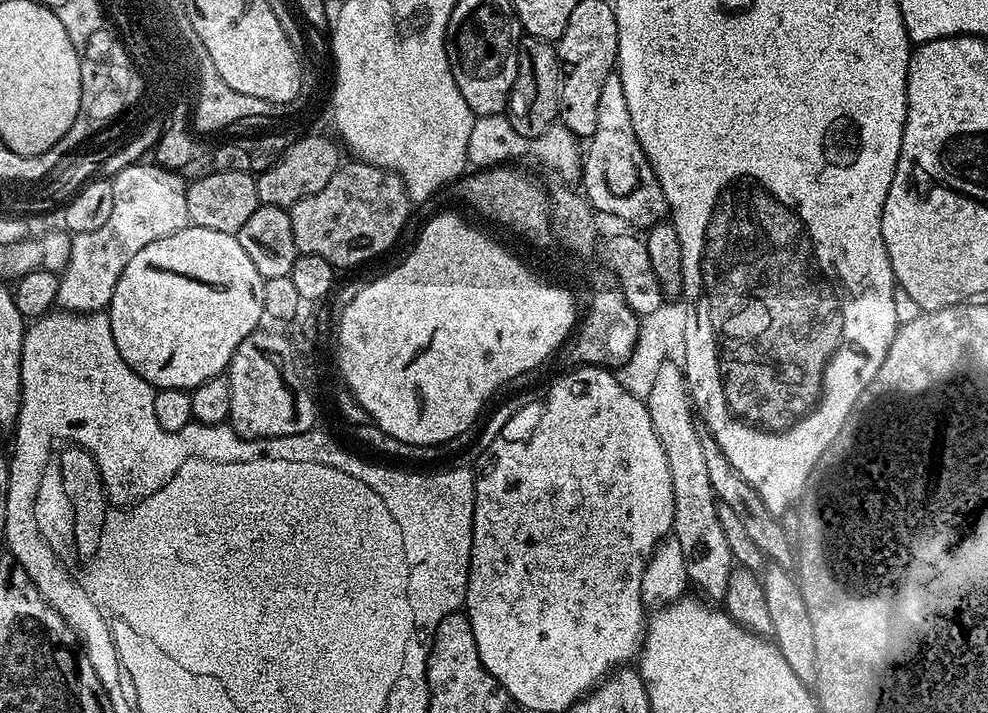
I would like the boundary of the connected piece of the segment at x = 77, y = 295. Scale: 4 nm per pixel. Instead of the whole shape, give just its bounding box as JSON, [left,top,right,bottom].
[57,162,189,314]

